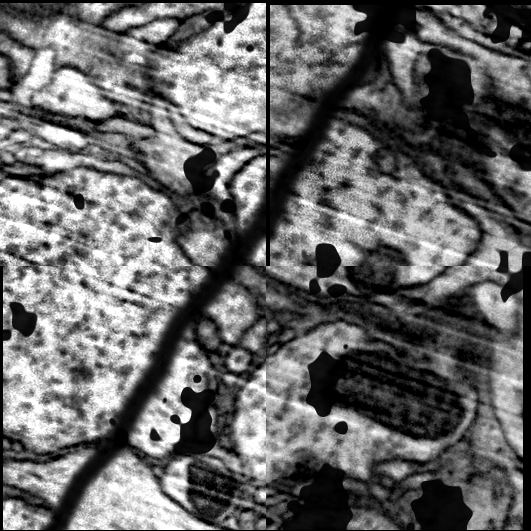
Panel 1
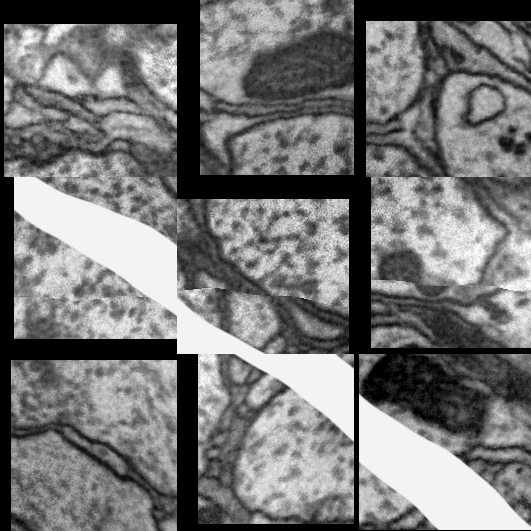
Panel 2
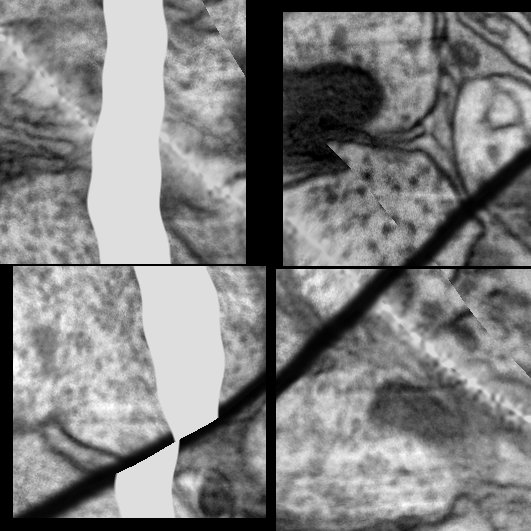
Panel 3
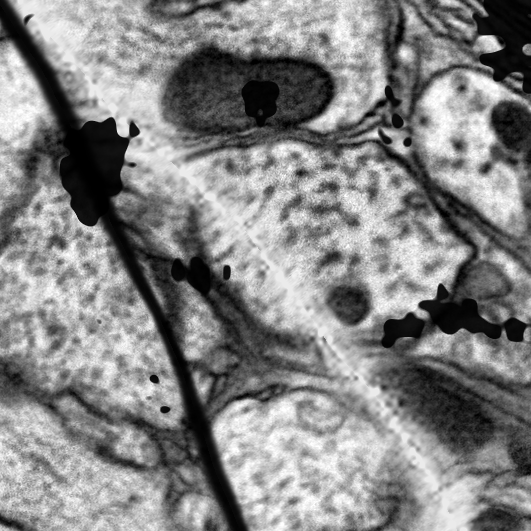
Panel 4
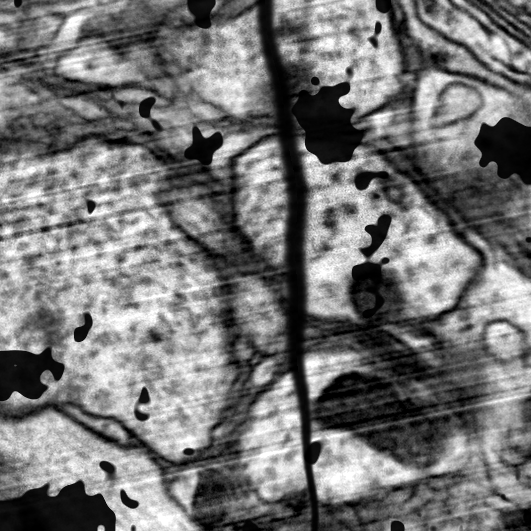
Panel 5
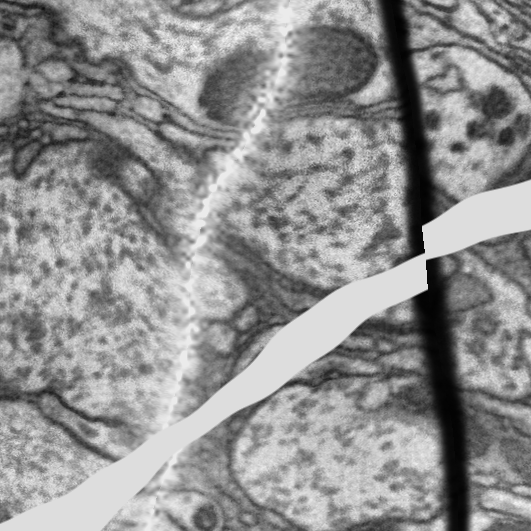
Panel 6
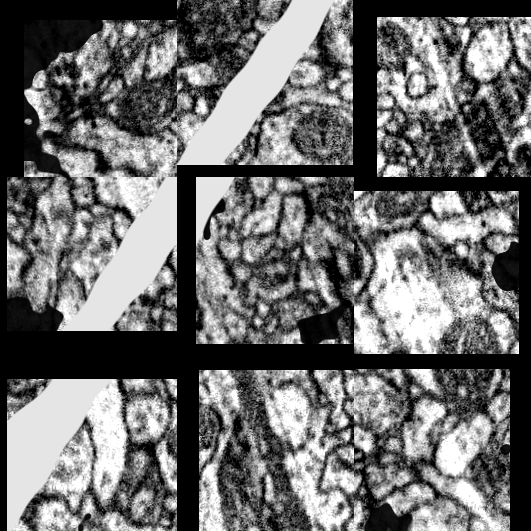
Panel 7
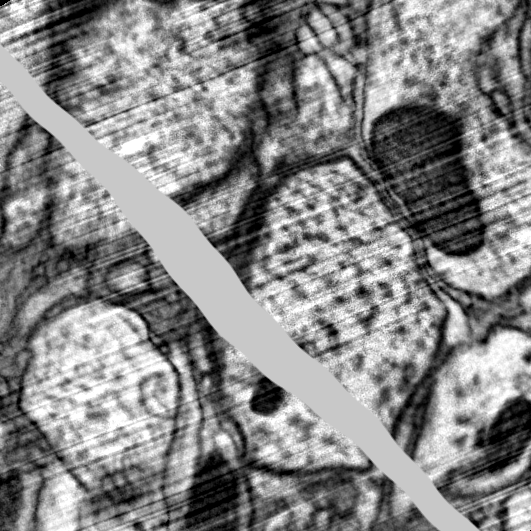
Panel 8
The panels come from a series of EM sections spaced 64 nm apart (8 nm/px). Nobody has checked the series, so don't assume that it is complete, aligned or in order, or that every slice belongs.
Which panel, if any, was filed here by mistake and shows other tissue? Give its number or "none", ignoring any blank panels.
7

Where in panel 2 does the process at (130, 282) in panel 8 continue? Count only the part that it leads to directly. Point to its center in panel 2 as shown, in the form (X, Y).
(238, 371)

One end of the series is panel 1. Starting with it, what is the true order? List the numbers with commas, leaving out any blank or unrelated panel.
1, 5, 2, 3, 6, 4, 8

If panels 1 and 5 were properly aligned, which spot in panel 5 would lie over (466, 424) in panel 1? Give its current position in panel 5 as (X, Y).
(453, 457)

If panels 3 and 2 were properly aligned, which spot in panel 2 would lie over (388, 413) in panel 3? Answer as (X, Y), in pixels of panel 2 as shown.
(385, 383)

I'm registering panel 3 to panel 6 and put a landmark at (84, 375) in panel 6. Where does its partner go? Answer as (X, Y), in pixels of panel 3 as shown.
(90, 397)

